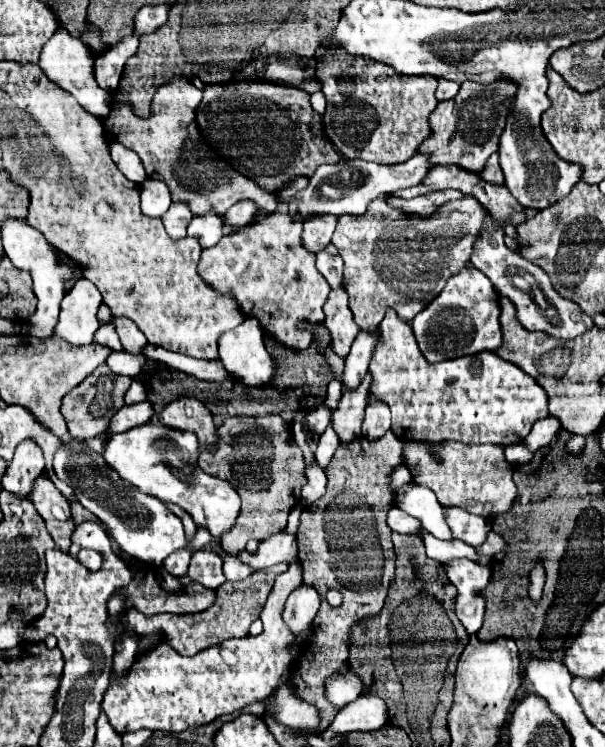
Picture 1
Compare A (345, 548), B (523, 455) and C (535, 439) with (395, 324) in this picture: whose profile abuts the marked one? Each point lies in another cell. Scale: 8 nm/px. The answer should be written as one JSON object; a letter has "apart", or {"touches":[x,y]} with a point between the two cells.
{"A":{"touches":[396,436]},"B":{"touches":[514,443]},"C":{"touches":[533,425]}}

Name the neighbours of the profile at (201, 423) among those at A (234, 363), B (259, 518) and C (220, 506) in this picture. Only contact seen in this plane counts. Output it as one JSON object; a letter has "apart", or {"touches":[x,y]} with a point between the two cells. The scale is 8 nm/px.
{"A":"apart","B":{"touches":[214,442]},"C":{"touches":[181,430]}}

